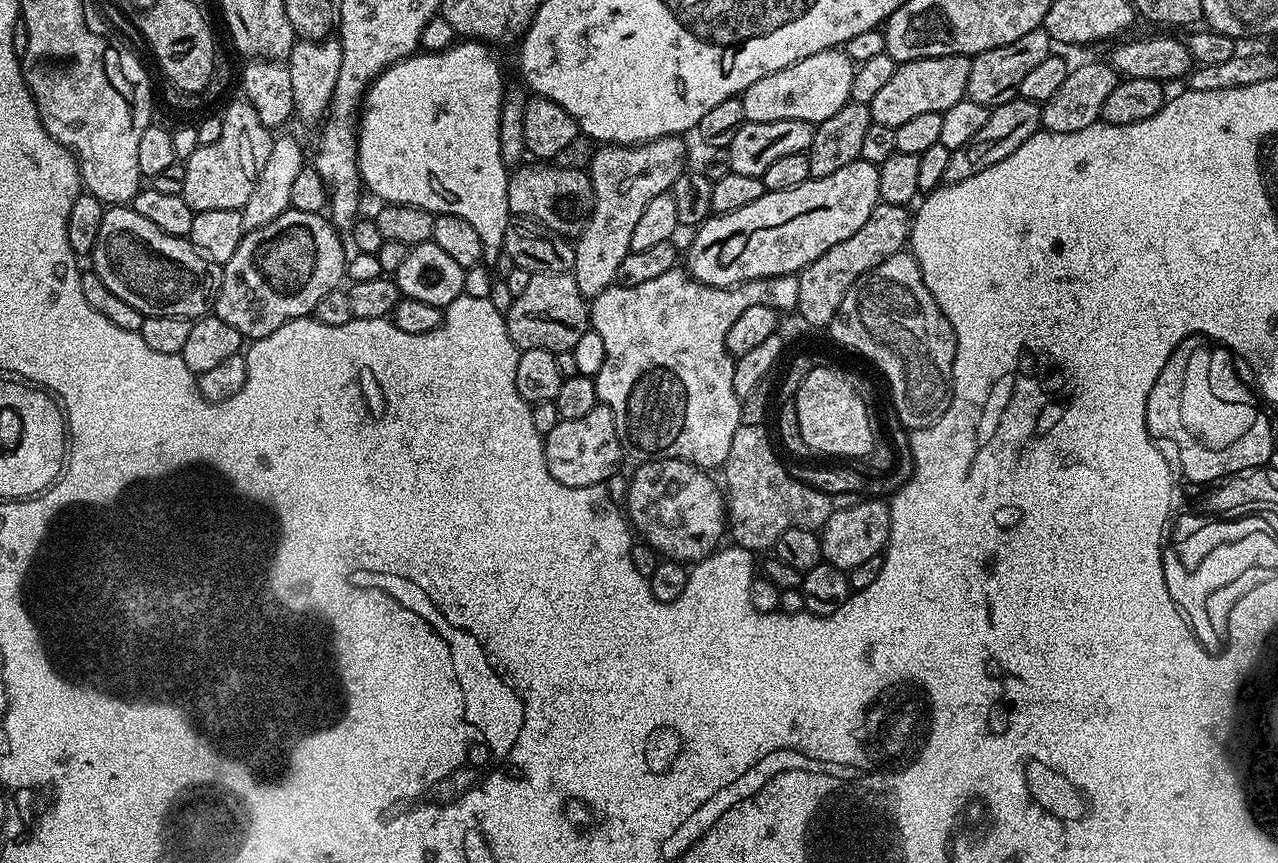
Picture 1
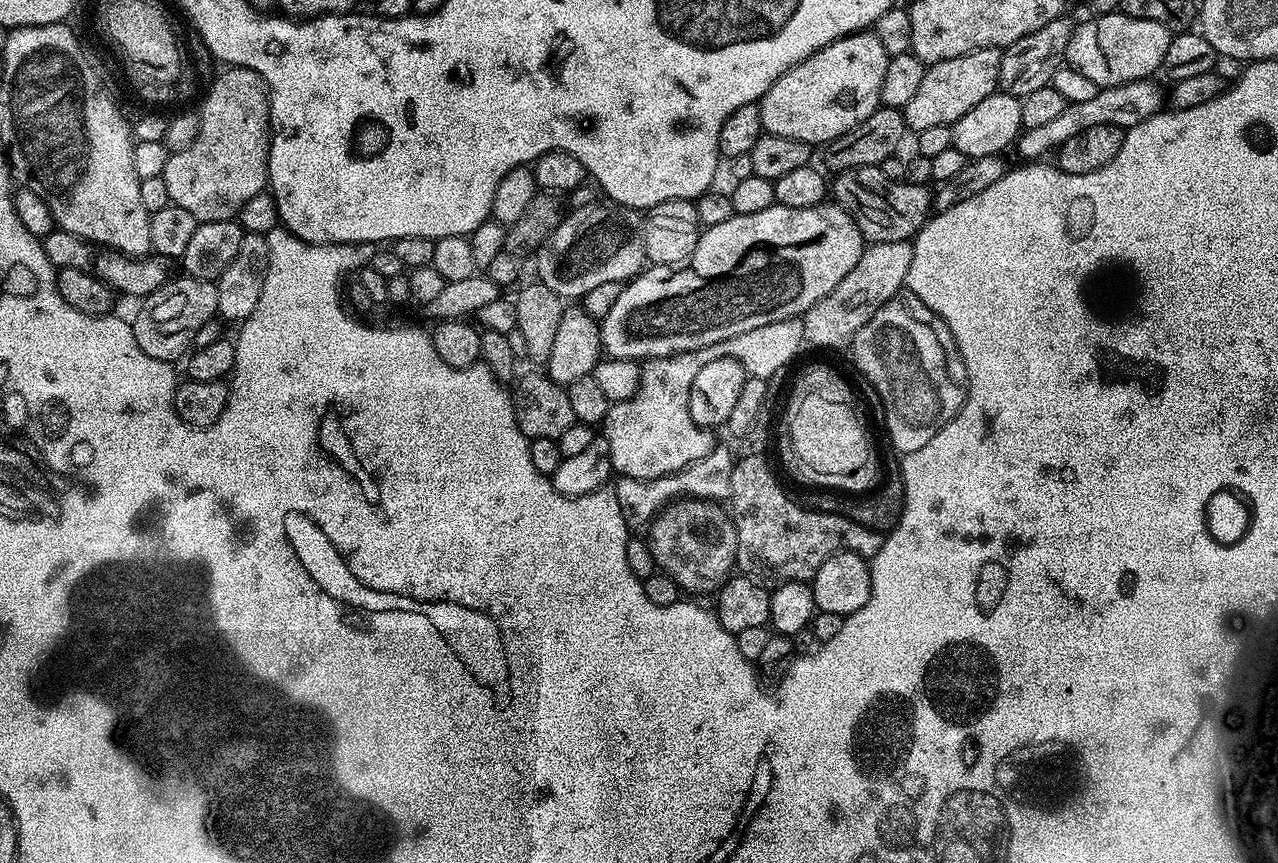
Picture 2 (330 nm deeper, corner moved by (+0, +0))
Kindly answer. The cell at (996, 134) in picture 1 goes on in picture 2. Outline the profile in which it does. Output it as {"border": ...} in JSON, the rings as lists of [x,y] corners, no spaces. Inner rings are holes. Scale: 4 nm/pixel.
{"border":[[[878,166],[845,168],[837,171],[835,176],[836,181],[833,179],[830,184],[831,199],[848,211],[869,241],[877,244],[911,241],[924,227],[930,212],[930,192],[925,185],[889,182]]]}

